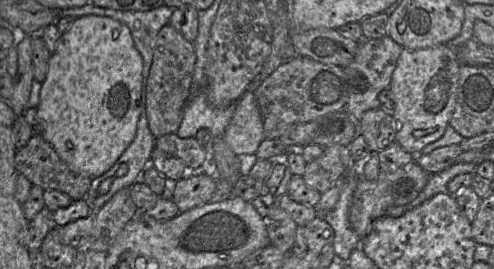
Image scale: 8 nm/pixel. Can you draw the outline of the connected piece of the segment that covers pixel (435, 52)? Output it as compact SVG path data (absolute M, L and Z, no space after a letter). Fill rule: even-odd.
M447 44L417 50L402 49L389 89L395 104L395 141L413 156L445 133L455 108L460 66L456 49Z

